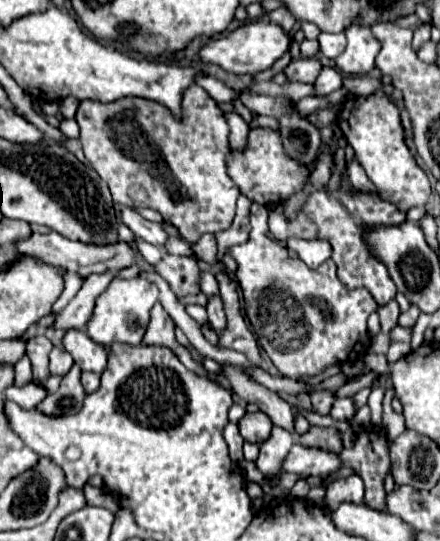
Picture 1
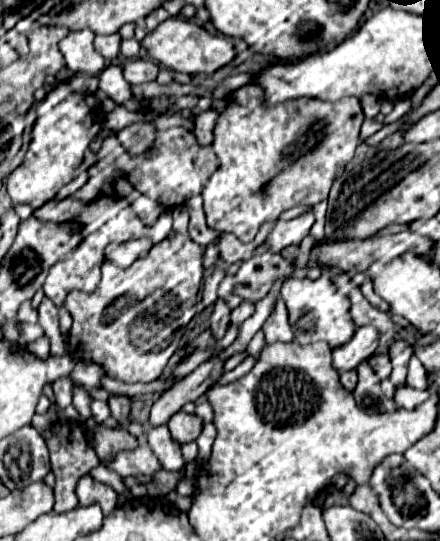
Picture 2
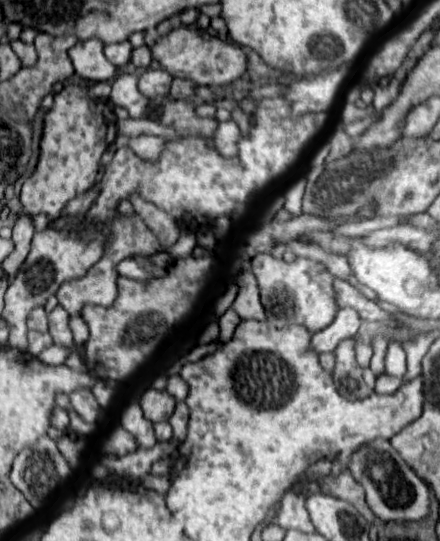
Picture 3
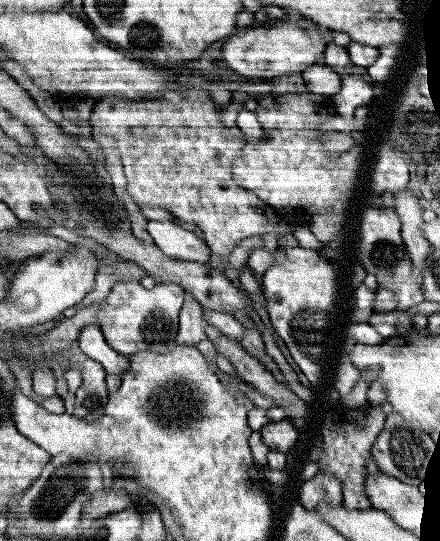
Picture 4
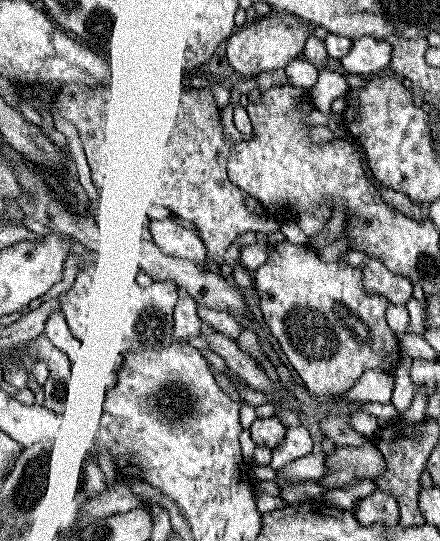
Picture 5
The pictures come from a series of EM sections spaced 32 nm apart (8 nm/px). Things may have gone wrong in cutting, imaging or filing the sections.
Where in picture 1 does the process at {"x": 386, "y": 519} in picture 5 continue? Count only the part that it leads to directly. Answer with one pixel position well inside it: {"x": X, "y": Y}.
{"x": 351, "y": 490}

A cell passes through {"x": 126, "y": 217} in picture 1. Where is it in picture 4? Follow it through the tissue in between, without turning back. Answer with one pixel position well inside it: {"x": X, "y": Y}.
{"x": 174, "y": 242}

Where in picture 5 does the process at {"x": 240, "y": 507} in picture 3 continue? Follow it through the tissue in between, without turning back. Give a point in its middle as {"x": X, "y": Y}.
{"x": 171, "y": 424}

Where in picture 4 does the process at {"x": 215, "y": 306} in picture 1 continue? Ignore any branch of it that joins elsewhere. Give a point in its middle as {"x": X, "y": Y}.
{"x": 252, "y": 344}

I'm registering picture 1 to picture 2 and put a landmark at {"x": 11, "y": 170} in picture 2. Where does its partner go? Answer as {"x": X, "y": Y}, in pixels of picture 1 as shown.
{"x": 428, "y": 170}

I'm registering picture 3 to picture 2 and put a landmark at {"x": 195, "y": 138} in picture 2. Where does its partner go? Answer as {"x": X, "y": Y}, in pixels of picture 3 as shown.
{"x": 214, "y": 153}

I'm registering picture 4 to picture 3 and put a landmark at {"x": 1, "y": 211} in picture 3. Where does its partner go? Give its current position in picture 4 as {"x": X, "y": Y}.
{"x": 430, "y": 193}

